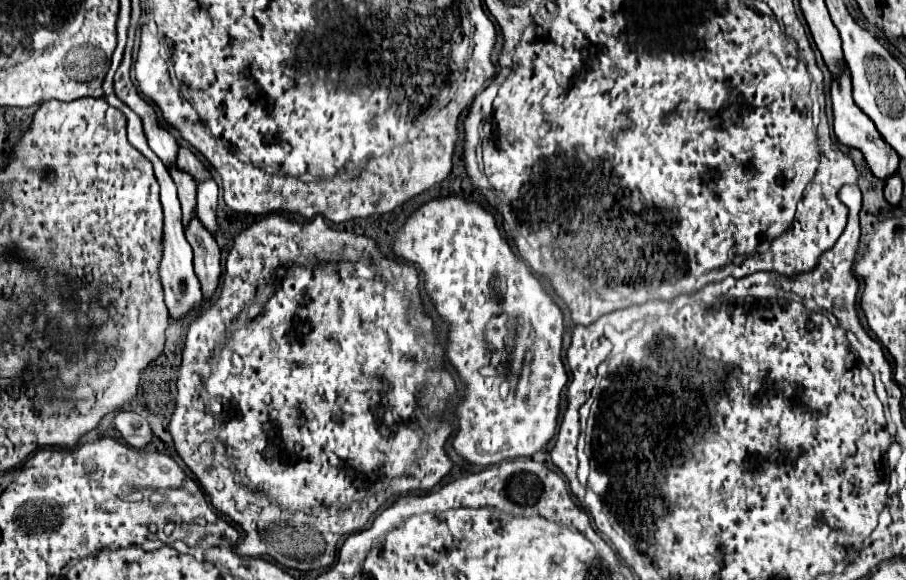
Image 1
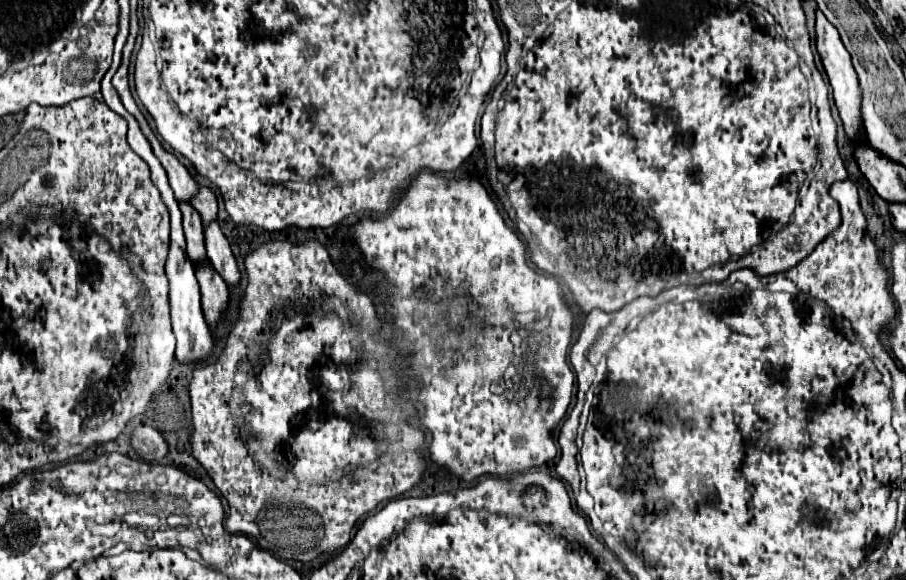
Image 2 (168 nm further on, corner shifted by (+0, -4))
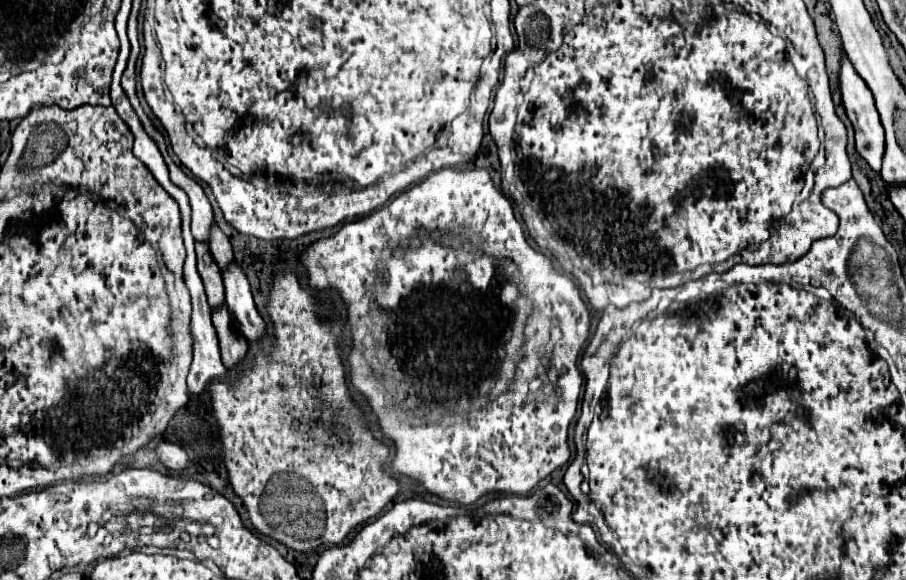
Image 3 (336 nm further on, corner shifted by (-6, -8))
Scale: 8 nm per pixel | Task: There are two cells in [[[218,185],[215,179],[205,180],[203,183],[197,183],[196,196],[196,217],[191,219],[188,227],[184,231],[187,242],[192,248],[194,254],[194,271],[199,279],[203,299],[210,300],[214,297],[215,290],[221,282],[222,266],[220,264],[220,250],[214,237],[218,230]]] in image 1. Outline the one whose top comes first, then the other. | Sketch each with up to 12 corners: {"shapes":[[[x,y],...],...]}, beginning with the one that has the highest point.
{"shapes":[[[197,183],[196,218],[212,235],[218,230],[218,185]],[[194,217],[184,231],[203,299],[221,282],[214,235]]]}

